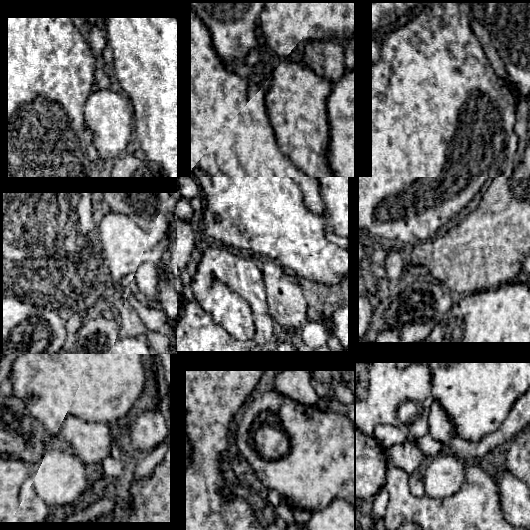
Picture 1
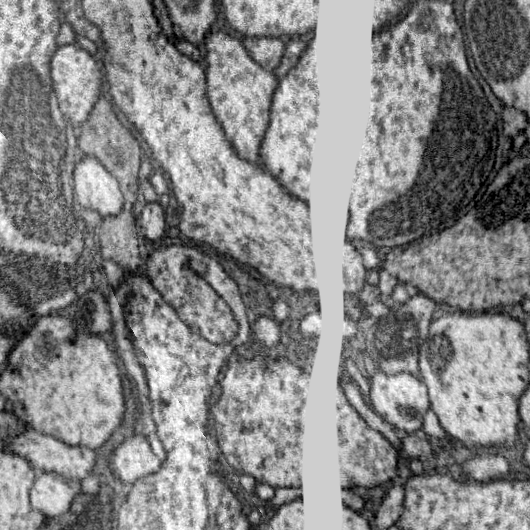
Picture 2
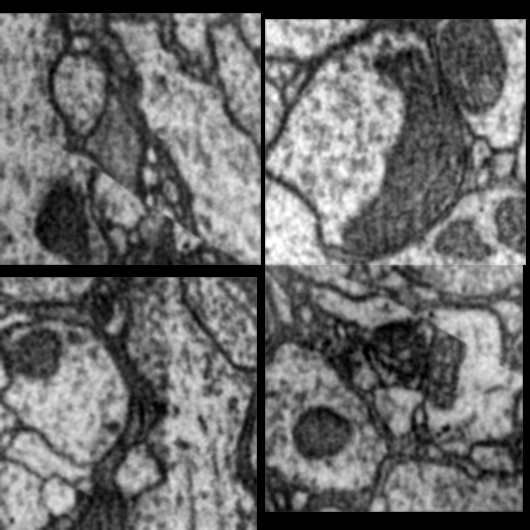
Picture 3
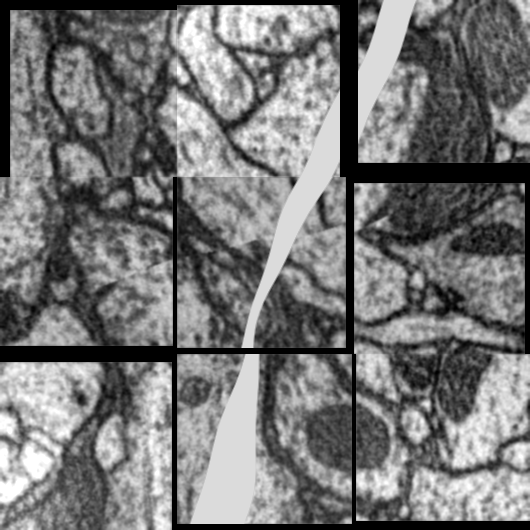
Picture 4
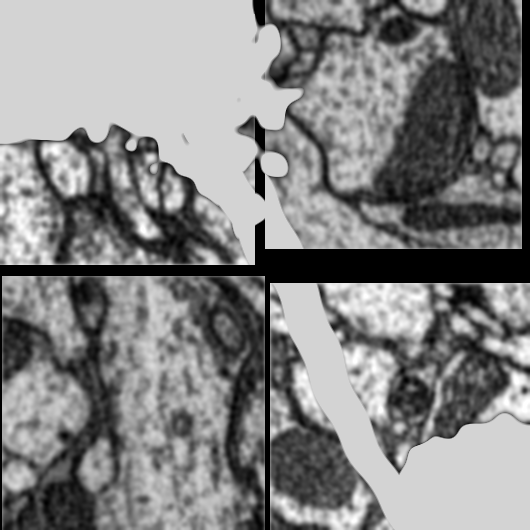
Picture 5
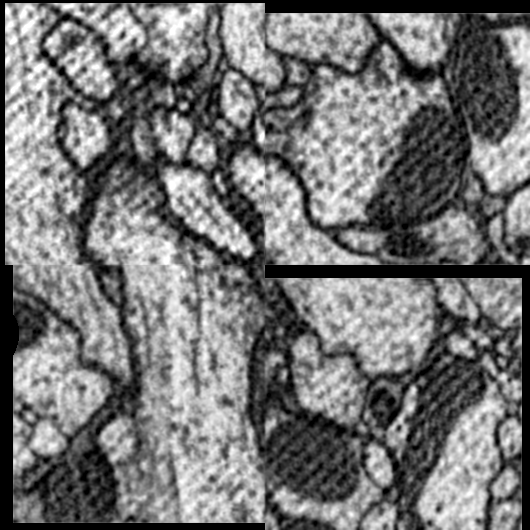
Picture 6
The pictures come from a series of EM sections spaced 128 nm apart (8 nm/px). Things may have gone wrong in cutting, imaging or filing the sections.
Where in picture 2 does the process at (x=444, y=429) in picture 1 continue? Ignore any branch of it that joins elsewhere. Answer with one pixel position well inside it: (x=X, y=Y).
(x=432, y=428)

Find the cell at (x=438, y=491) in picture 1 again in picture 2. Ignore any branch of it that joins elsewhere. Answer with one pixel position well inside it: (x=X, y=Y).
(x=482, y=469)

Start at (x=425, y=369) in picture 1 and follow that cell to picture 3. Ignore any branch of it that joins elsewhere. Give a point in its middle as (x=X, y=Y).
(x=396, y=406)

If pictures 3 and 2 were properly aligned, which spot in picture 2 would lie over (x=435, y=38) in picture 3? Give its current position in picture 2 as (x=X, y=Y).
(x=461, y=20)

